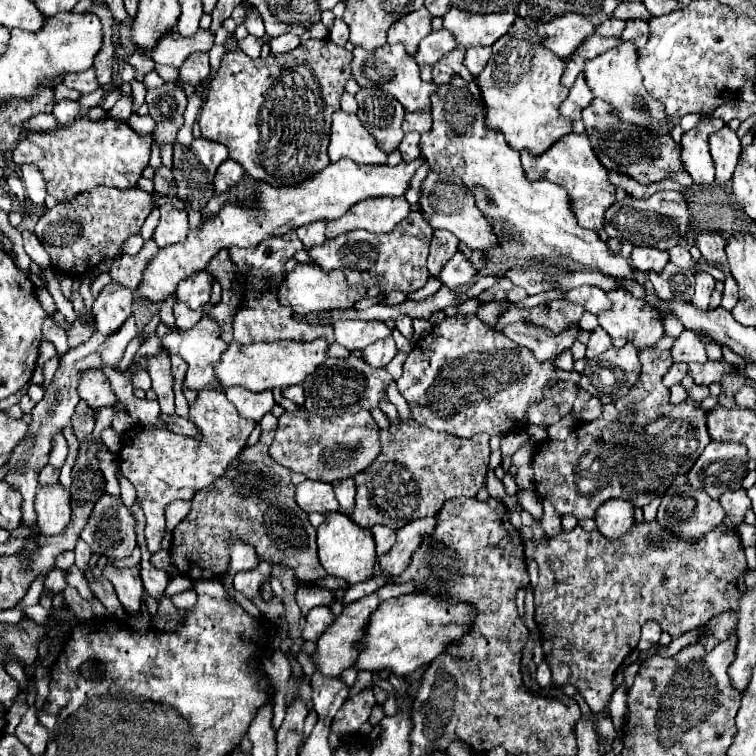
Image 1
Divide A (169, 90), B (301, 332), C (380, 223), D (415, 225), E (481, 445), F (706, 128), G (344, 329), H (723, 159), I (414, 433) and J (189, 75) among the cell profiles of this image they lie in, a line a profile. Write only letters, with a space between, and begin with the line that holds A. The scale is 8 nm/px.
A
B
C
D
E I
F
G
H
J

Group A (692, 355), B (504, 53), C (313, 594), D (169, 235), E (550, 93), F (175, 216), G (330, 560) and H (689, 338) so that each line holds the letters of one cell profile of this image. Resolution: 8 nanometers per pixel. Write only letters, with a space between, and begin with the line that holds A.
A H
B E
C
D F
G

